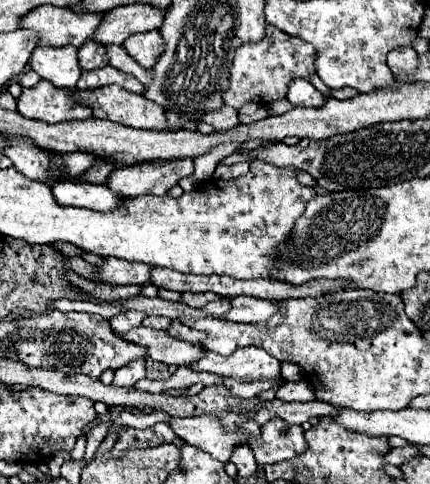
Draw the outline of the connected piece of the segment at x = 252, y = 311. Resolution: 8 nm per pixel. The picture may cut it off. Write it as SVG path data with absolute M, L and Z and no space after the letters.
M242 295L242 297L232 299L232 309L230 313L224 315L224 319L238 321L238 323L260 323L260 321L270 319L274 311L278 311L278 303Z

